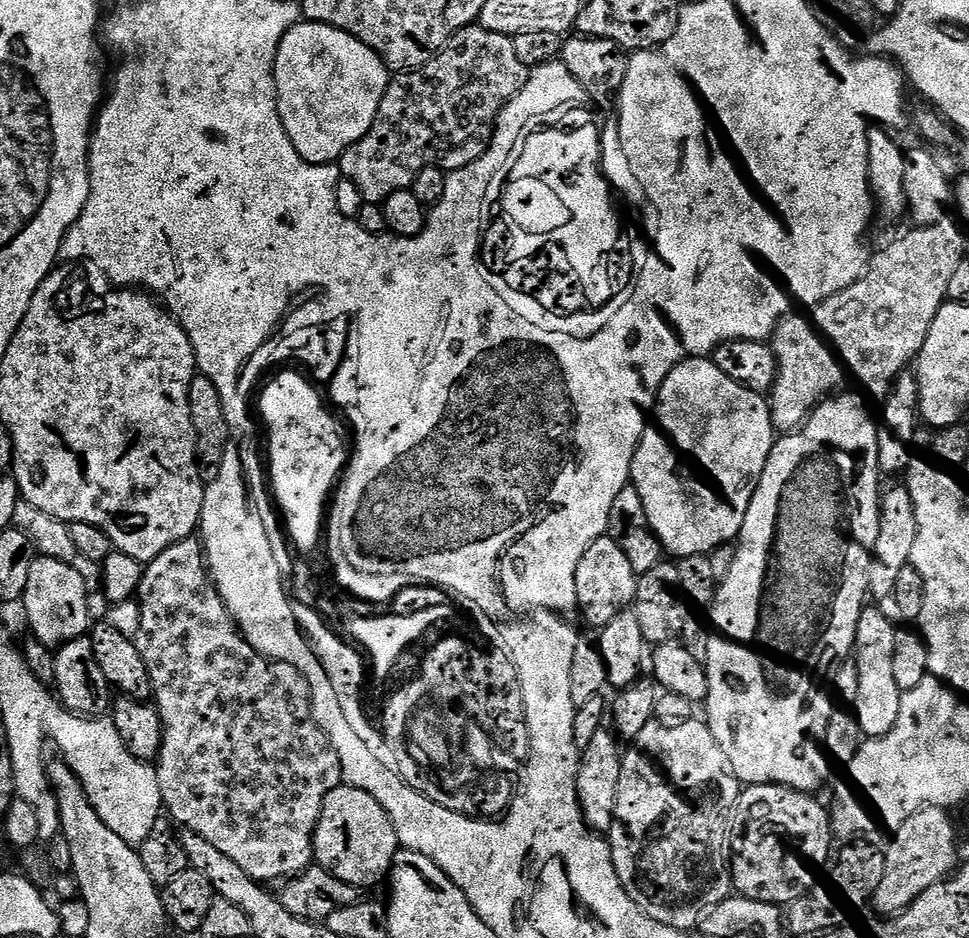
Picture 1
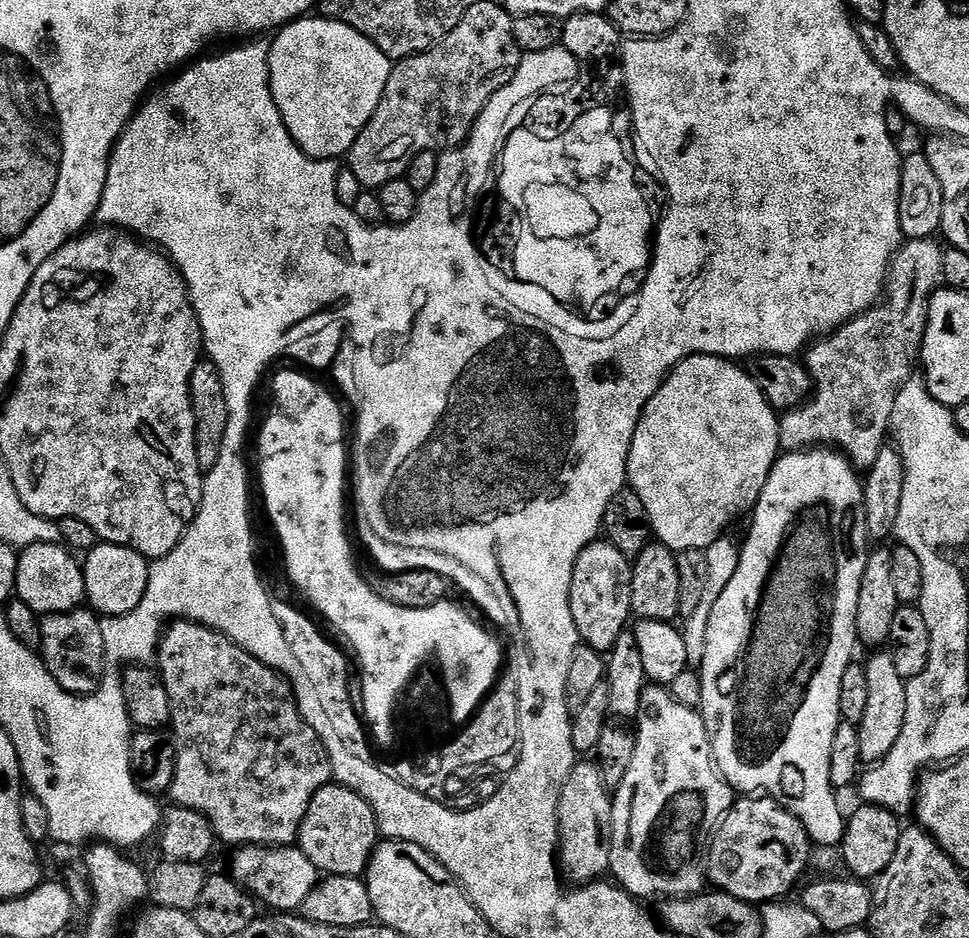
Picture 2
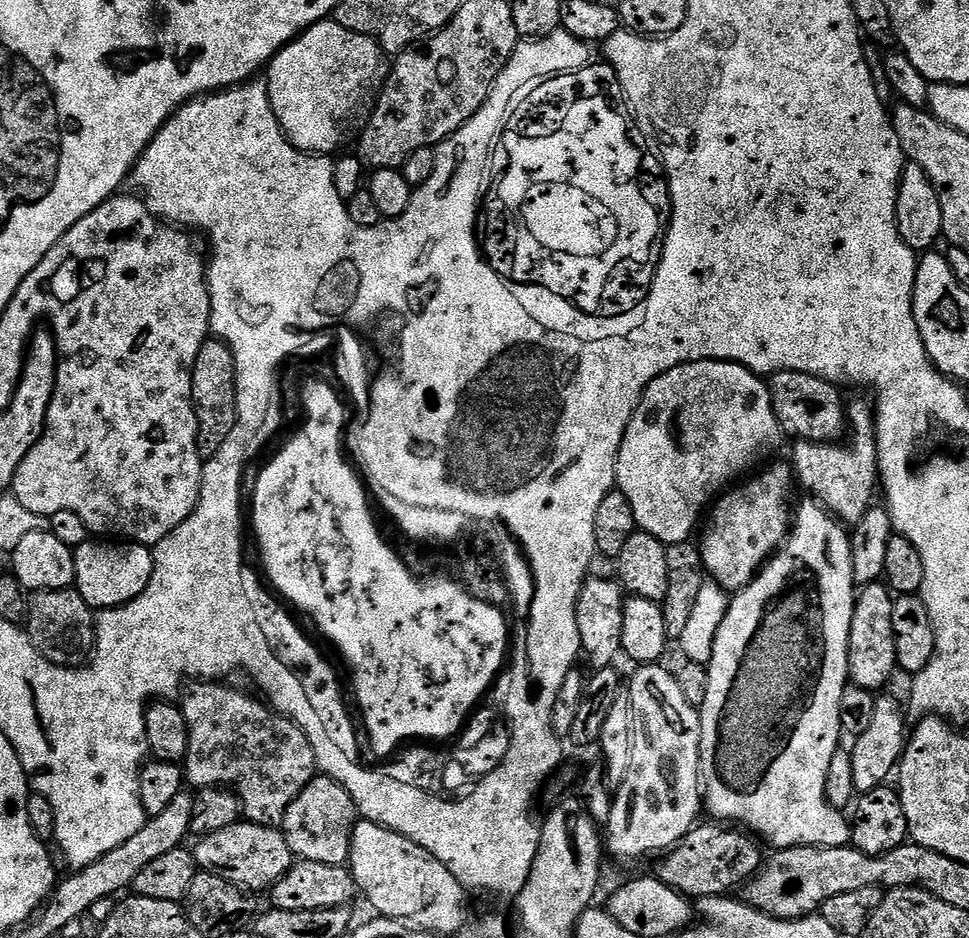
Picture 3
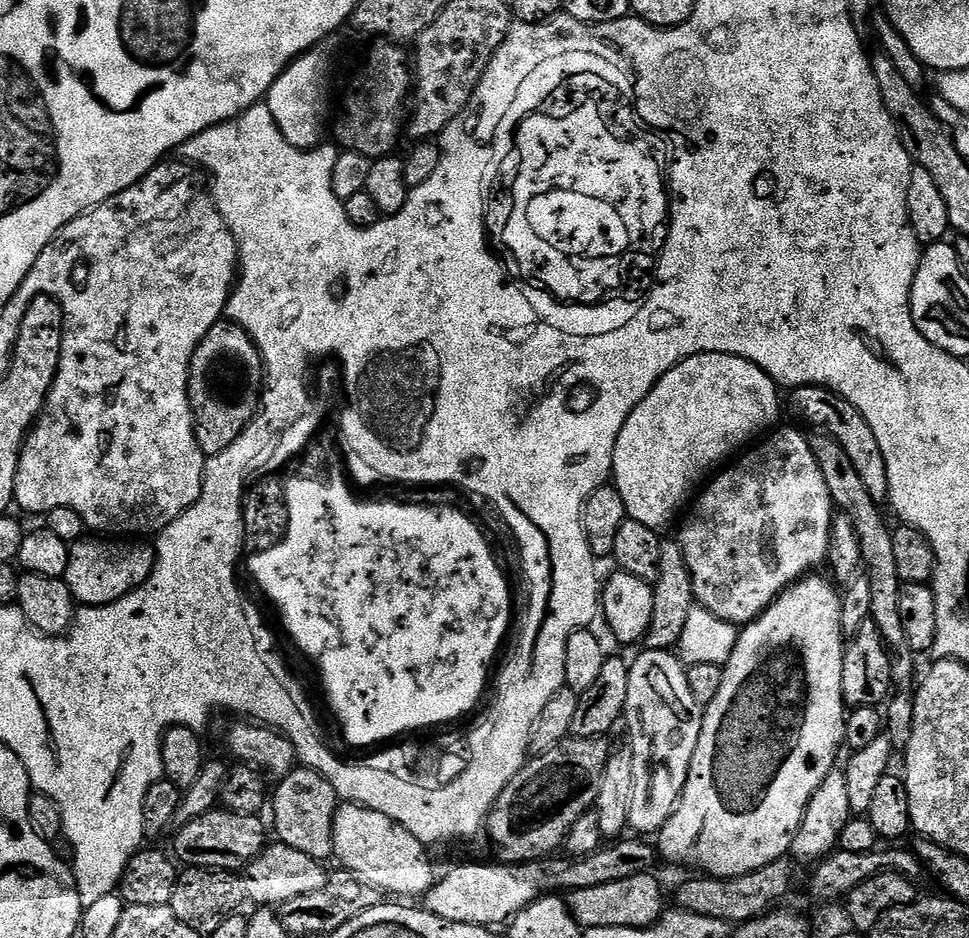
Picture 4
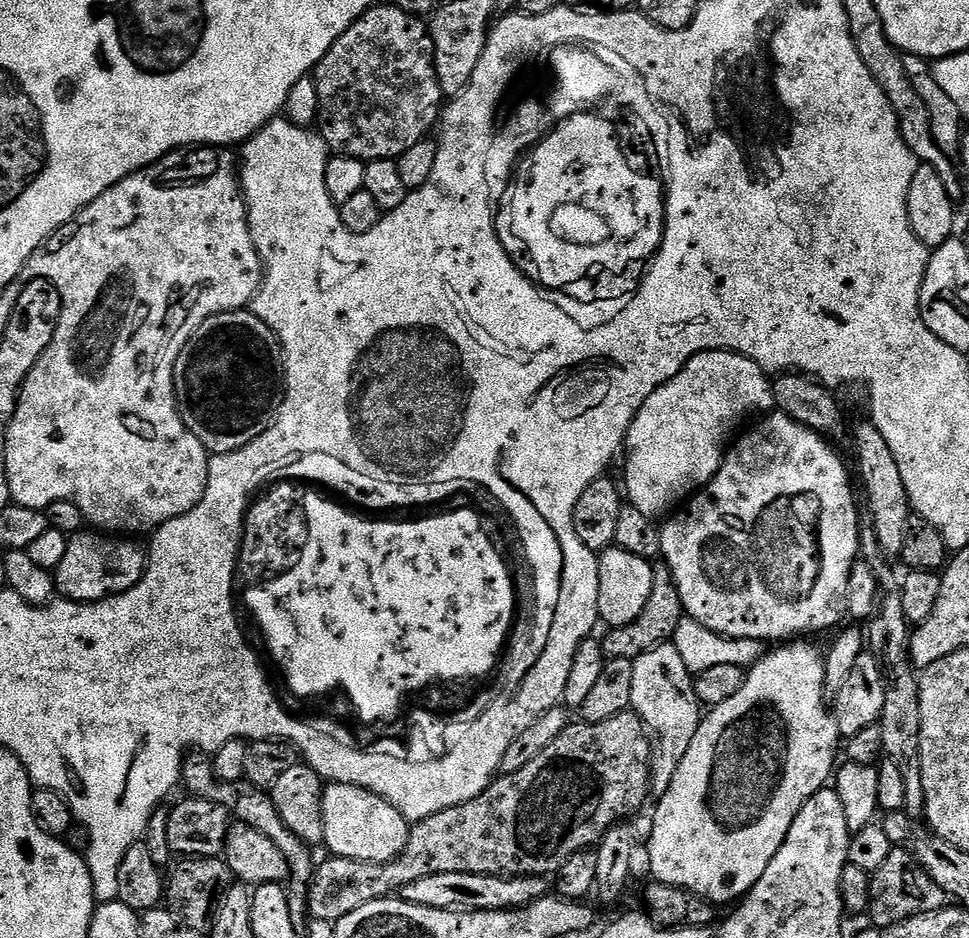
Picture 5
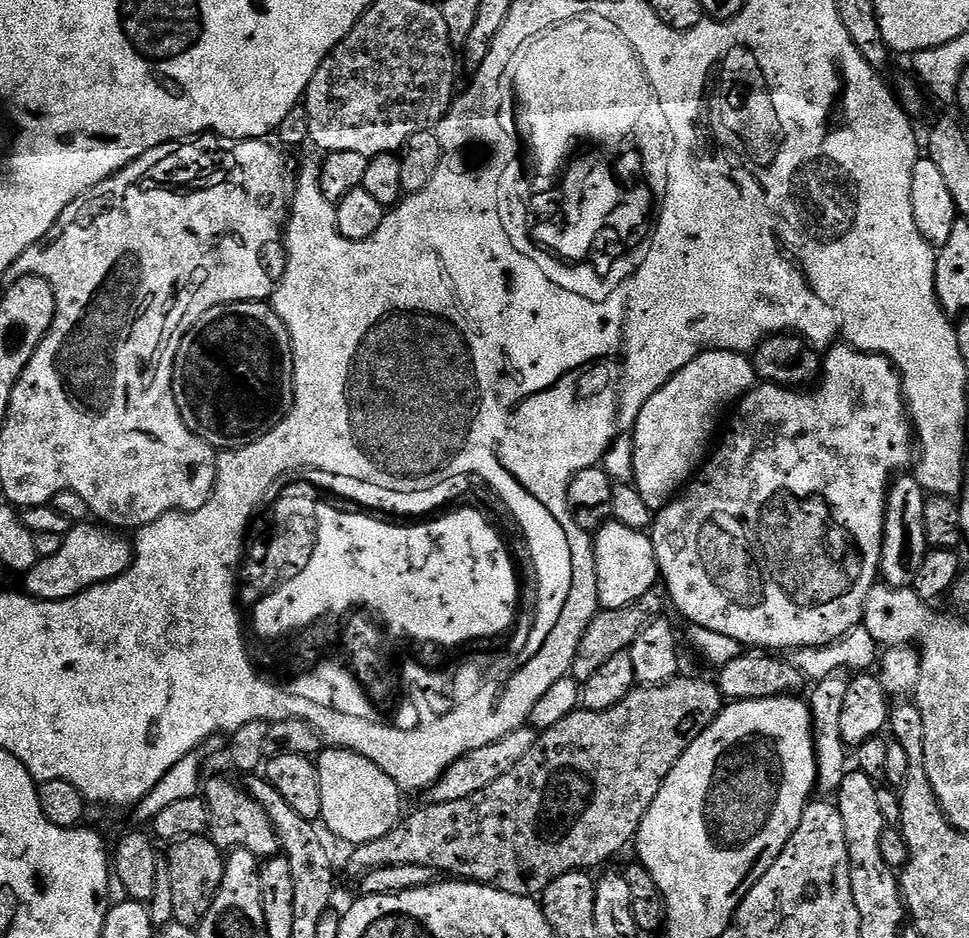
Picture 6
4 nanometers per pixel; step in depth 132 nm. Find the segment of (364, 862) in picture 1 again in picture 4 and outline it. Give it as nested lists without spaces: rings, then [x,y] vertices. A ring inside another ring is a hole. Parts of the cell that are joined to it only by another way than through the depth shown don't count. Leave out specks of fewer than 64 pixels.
[[[297,766],[275,785],[270,796],[270,812],[272,808],[272,824],[276,827],[275,839],[281,844],[290,846],[294,850],[302,850],[302,854],[310,854],[310,858],[324,862],[327,856],[334,853],[334,818],[338,807],[338,797],[334,786],[322,774],[313,768]]]

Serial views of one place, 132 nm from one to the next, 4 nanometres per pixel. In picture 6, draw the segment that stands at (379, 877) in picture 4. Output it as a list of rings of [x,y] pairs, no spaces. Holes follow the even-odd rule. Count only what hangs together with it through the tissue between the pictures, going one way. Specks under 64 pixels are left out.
[[[328,746],[315,757],[315,762],[318,786],[322,786],[320,820],[323,827],[328,827],[338,839],[345,840],[348,846],[374,842],[374,838],[390,834],[394,825],[400,823],[402,789],[396,785],[394,778],[390,778],[390,774],[374,766],[370,758],[362,758],[362,754],[345,748]]]

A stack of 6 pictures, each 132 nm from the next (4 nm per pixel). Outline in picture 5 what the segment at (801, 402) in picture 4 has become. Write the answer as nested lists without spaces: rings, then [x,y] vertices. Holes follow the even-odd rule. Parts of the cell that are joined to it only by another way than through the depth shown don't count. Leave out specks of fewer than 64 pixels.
[[[870,422],[855,425],[856,456],[860,459],[860,476],[864,479],[864,492],[868,495],[868,508],[872,511],[870,522],[876,527],[876,541],[885,557],[900,558],[903,554],[907,536],[908,520],[914,515],[912,505],[908,503],[906,482],[902,482],[902,473],[898,471],[898,462],[894,462],[894,453],[886,438]]]

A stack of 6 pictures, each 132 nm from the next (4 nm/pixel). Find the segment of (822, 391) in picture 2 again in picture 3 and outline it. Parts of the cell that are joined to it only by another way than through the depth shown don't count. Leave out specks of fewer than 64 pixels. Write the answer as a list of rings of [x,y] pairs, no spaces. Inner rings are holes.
[[[856,400],[847,405],[850,435],[845,442],[821,442],[819,440],[796,440],[790,463],[794,476],[809,488],[811,495],[819,500],[833,516],[845,525],[854,526],[873,507],[880,484],[879,442],[876,440],[876,410],[871,403]]]

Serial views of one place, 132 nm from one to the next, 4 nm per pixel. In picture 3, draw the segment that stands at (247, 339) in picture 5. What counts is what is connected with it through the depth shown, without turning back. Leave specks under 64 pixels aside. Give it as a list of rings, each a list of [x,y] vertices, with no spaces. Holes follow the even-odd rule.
[[[209,338],[198,350],[192,371],[192,405],[198,418],[198,450],[201,457],[218,454],[230,430],[236,425],[236,359],[230,346],[222,340]]]

